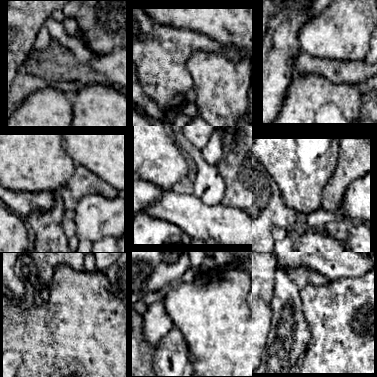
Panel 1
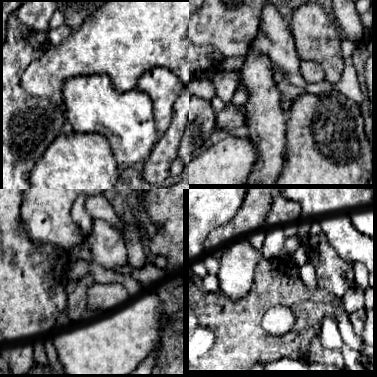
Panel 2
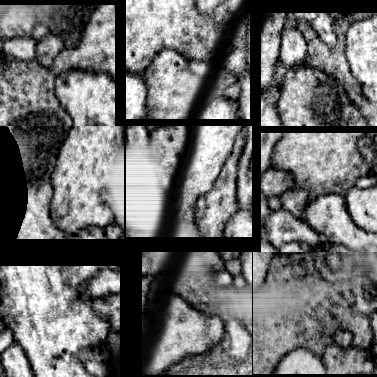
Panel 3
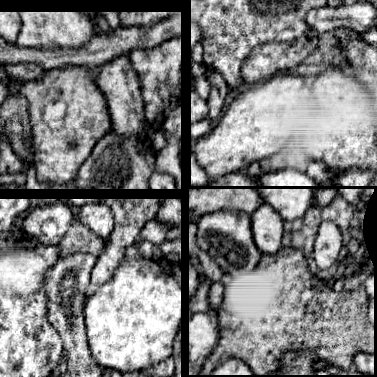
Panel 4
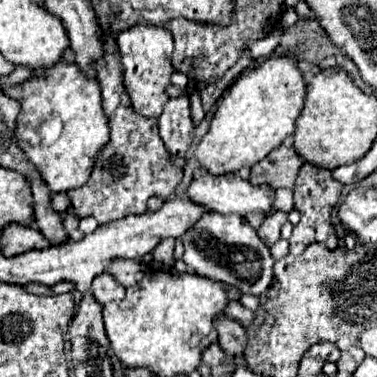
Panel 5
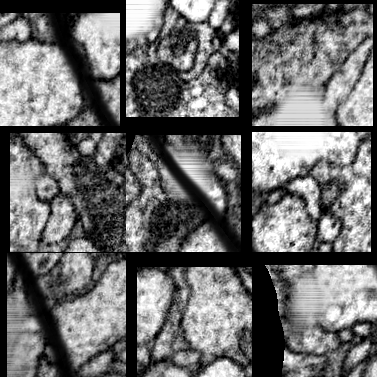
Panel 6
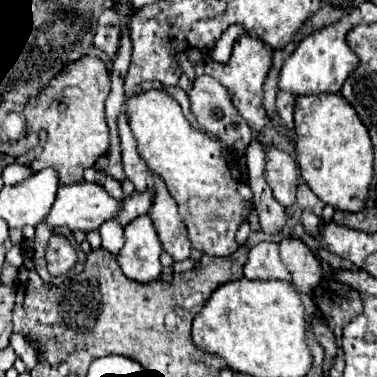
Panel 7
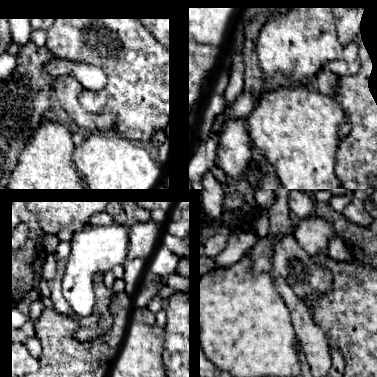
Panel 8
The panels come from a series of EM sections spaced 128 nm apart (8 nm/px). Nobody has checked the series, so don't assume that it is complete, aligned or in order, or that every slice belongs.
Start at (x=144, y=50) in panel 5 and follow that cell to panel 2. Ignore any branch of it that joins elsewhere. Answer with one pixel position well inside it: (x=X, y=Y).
(x=160, y=85)

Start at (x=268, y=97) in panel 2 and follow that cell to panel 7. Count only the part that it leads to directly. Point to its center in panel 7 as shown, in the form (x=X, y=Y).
(x=172, y=230)

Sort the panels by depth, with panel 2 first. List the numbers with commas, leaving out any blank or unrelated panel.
2, 3, 7, 6, 8, 4, 1, 5

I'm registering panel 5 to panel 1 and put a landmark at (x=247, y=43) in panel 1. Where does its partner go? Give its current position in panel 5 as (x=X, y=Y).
(x=116, y=31)

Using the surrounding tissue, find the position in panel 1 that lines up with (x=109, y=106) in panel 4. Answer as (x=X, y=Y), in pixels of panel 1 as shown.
(x=278, y=118)

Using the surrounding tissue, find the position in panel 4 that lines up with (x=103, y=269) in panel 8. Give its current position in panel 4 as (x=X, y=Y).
(x=302, y=223)

